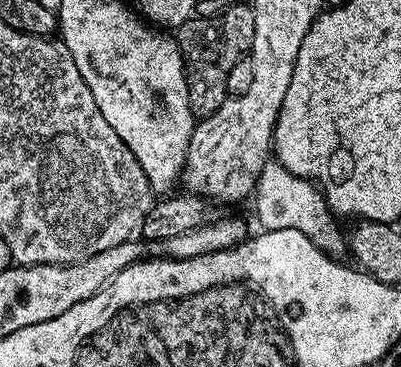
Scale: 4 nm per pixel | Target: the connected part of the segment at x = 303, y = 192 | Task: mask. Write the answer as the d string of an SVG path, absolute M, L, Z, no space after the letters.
M267 162L264 170L258 179L258 185L255 186L252 193L252 201L254 200L254 208L258 211L258 220L263 225L265 231L272 230L300 230L300 234L304 234L314 243L317 248L323 252L338 254L344 248L344 232L338 229L339 221L336 219L330 207L326 204L326 198L322 194L321 188L317 184L300 178L296 174L292 174L284 165L277 162Z

